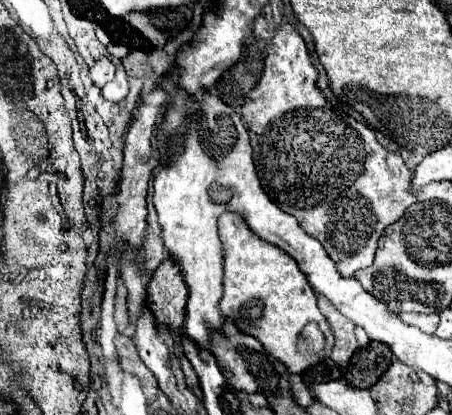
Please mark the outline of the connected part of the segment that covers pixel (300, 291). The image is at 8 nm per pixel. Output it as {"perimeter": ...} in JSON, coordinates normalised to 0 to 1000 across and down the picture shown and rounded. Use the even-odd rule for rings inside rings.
{"perimeter":[[[498,511],[485,520],[485,569],[498,602],[498,670],[489,718],[493,761],[511,766],[533,800],[564,810],[582,839],[608,858],[608,867],[631,877],[644,901],[679,896],[697,877],[717,870],[719,843],[728,843],[730,855],[739,834],[739,807],[719,761],[706,752],[701,713],[684,689],[679,665],[662,651],[657,631],[608,588],[595,588],[560,564],[555,549],[538,540],[538,520],[520,520],[520,511]],[[679,776],[701,776],[723,805],[728,834],[701,858],[662,858],[657,843],[662,800]]]}

